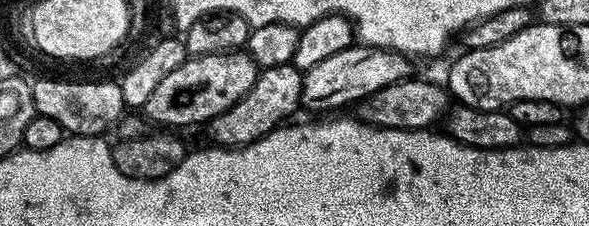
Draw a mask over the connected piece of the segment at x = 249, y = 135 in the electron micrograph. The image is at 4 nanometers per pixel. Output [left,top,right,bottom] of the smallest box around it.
[210,64,303,148]

